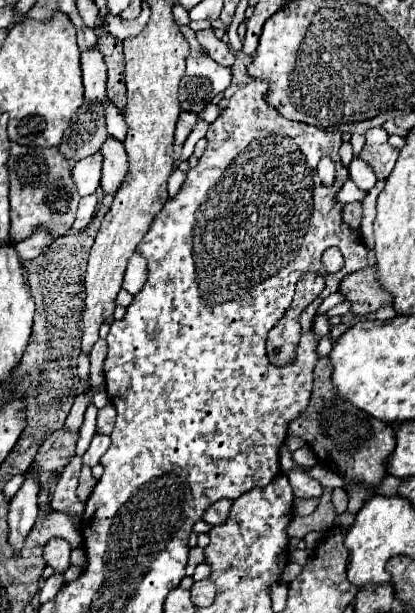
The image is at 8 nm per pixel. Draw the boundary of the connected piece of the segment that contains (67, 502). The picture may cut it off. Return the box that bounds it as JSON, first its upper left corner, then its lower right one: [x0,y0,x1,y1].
[52,456,84,516]

